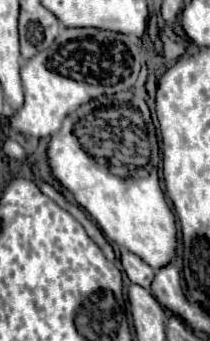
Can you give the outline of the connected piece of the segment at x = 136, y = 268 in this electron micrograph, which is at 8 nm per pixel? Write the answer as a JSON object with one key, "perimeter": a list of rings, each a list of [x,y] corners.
{"perimeter":[[[128,250],[120,254],[120,262],[124,266],[124,272],[128,274],[128,278],[134,284],[150,288],[150,282],[154,278],[154,268],[152,266],[148,266],[146,262],[142,262],[142,258],[138,258],[136,254],[130,254]]]}

